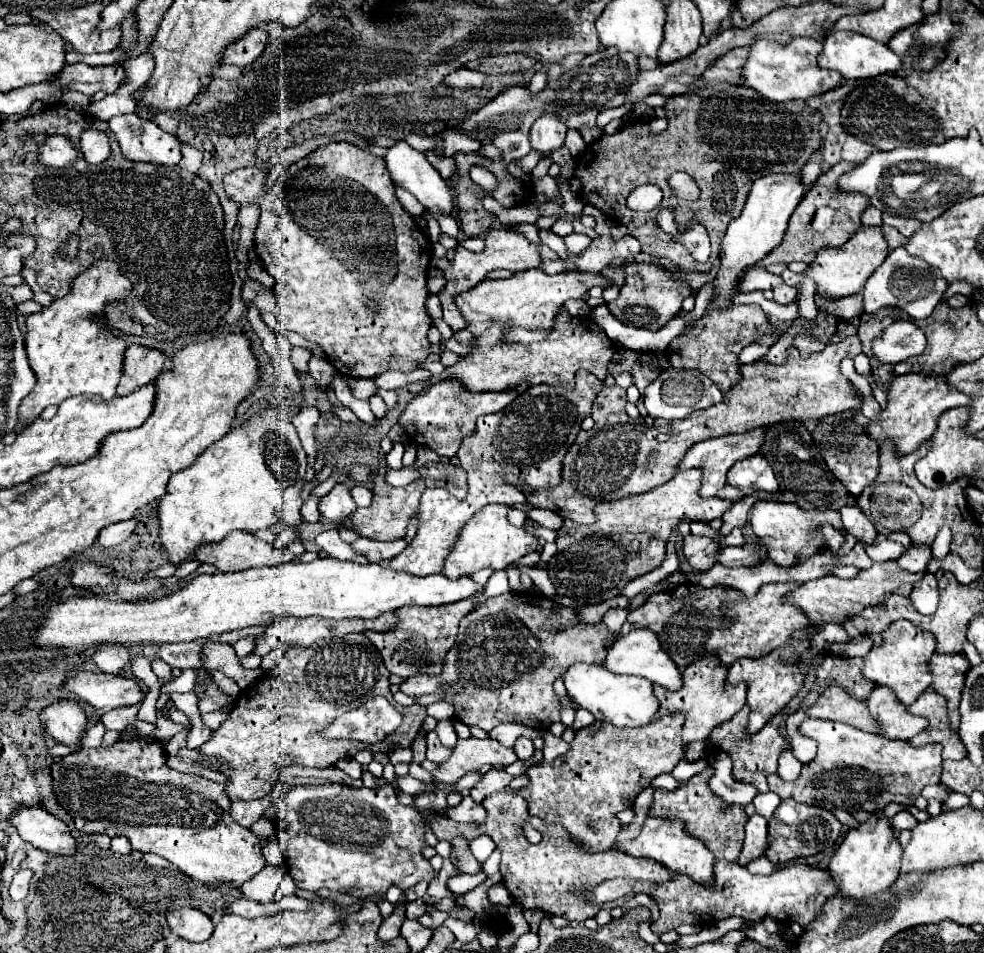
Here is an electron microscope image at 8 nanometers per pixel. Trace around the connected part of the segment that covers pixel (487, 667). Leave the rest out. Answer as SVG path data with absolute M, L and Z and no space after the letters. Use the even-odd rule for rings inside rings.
M501 594L495 598L487 598L477 610L473 610L469 616L465 616L459 624L459 634L455 640L455 646L447 652L445 668L441 676L413 676L407 678L405 684L401 684L401 692L409 694L411 698L423 696L423 694L439 694L443 700L451 702L455 706L455 718L465 724L475 724L489 732L497 724L523 724L535 730L547 730L553 722L559 722L561 714L561 700L553 690L553 682L561 678L571 664L577 662L603 662L607 656L607 648L617 640L603 622L597 624L585 624L579 620L577 612L573 608L565 608L541 594L537 596L521 596L521 594ZM461 682L463 692L461 694L443 694L439 692L441 684Z

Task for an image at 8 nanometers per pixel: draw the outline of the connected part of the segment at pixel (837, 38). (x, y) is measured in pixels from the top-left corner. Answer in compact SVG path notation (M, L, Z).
M831 32L825 38L825 48L819 56L819 66L841 72L845 80L857 80L897 72L901 68L901 58L887 44L871 40L867 36L859 36L857 32Z

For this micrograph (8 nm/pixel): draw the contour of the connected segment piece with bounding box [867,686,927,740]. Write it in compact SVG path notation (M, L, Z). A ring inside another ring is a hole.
M877 686L867 698L869 712L879 720L881 734L887 738L911 740L915 734L927 728L923 716L913 716L907 712L907 706L897 700L895 692L887 686Z

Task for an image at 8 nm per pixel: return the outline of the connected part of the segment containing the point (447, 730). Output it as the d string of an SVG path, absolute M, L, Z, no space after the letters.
M439 720L437 726L435 726L435 732L437 732L437 736L439 736L439 740L441 740L443 746L447 746L447 748L451 748L451 750L455 748L457 734L455 734L455 730L453 730L453 726L451 726L451 720Z

